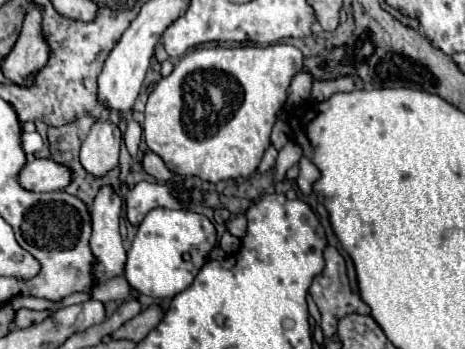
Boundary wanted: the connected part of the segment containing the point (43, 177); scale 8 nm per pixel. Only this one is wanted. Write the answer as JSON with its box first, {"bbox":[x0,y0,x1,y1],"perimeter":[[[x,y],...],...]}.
{"bbox":[17,159,71,191],"perimeter":[[[35,159],[19,171],[17,181],[27,191],[57,191],[69,185],[71,171],[51,159]]]}

